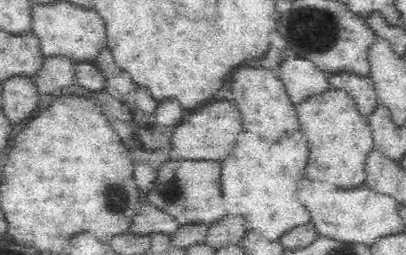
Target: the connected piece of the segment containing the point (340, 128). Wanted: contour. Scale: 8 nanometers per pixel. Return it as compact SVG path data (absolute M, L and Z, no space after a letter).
M329 88L310 94L307 100L295 104L295 112L301 122L301 132L309 142L309 158L303 168L303 176L309 180L331 182L337 186L363 186L365 156L373 150L371 129L364 116L355 108L347 92Z

